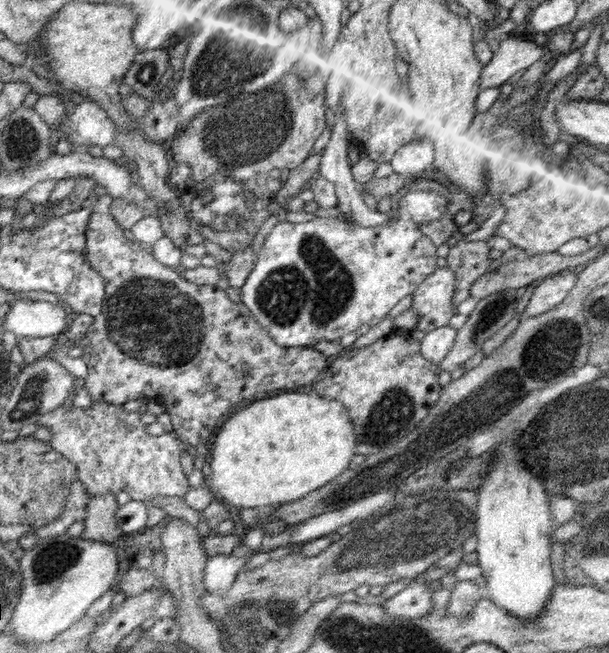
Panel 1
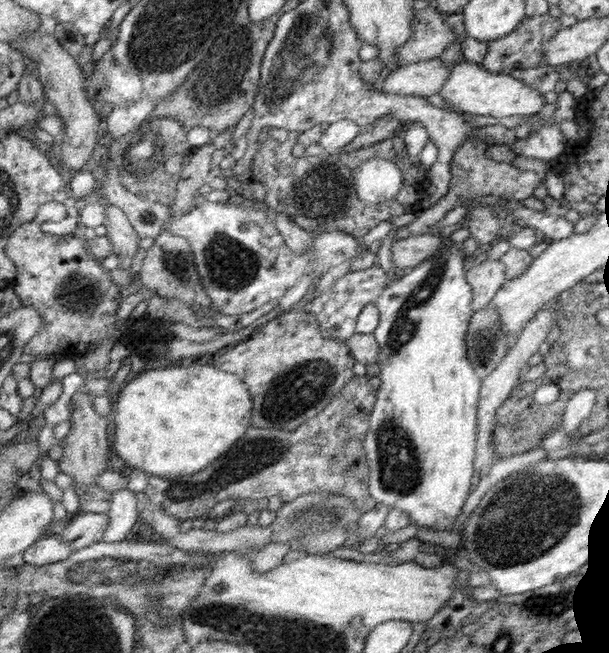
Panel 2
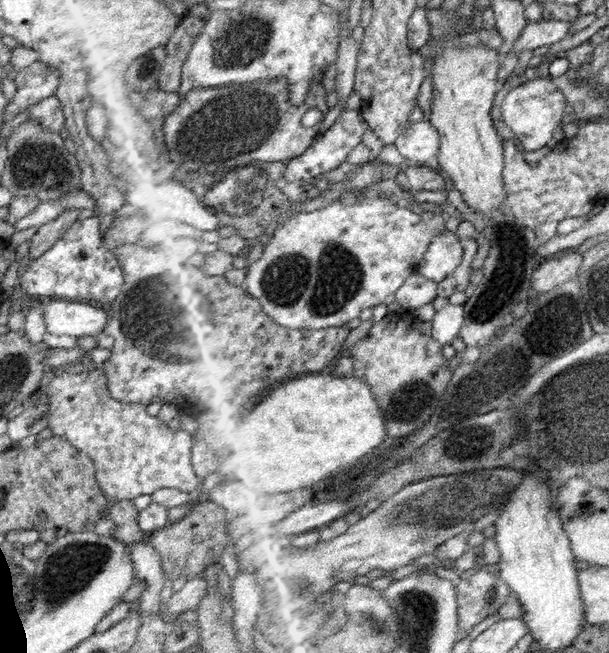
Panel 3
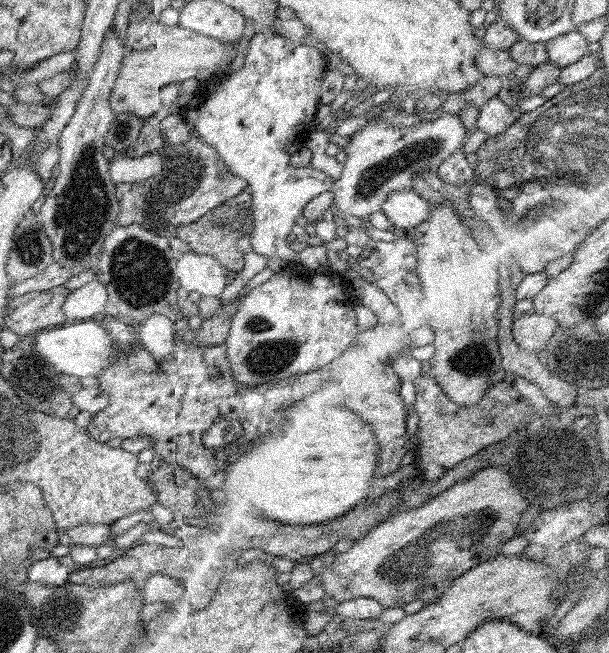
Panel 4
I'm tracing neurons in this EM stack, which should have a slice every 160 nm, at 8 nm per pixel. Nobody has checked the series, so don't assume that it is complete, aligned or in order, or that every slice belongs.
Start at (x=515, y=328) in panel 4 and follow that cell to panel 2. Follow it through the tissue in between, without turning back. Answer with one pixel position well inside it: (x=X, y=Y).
(x=487, y=279)

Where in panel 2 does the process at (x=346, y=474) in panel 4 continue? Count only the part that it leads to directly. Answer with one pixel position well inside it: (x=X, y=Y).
(x=173, y=422)

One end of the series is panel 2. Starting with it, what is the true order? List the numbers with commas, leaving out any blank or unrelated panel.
2, 1, 3, 4

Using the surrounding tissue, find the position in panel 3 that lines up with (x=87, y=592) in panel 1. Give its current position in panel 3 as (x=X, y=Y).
(x=111, y=592)

